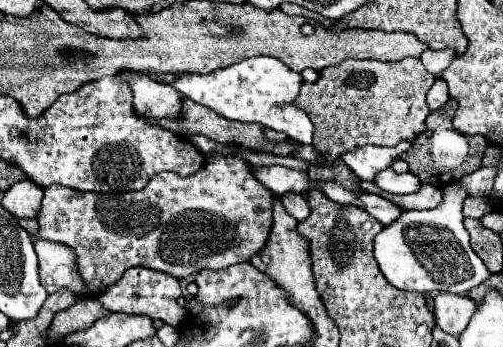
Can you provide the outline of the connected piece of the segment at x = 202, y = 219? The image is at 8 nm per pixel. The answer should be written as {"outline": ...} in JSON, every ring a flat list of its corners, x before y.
{"outline":[[213,150,205,158,209,164,197,174,183,178,175,172,159,172,139,192,103,194,71,190,67,186,49,186,43,190,45,198,37,216,39,238,61,242,75,250,79,272,91,296,99,296,111,284,111,274,123,274,131,266,145,266,175,278,187,278,205,268,223,270,239,262,249,262,251,256,265,246,267,234,271,232,275,194,259,184,251,174,253,166,243,156,219,154]]}

